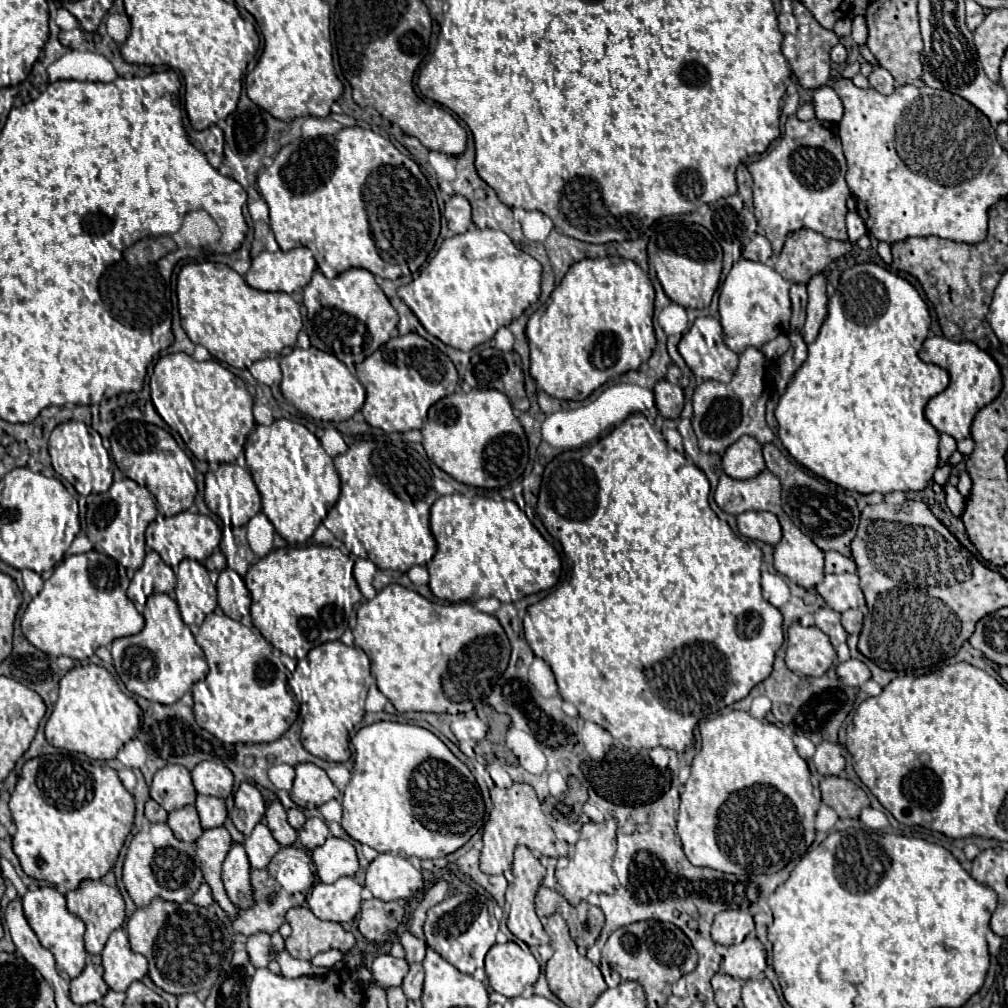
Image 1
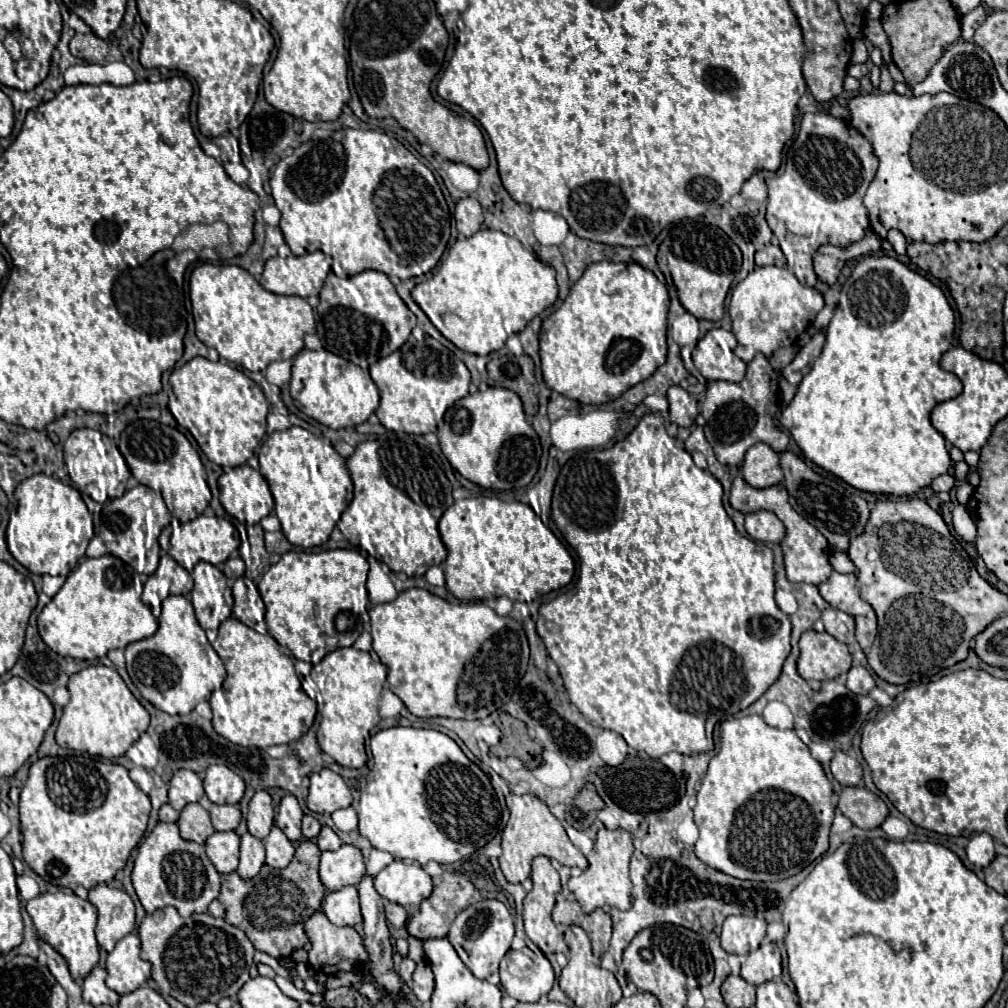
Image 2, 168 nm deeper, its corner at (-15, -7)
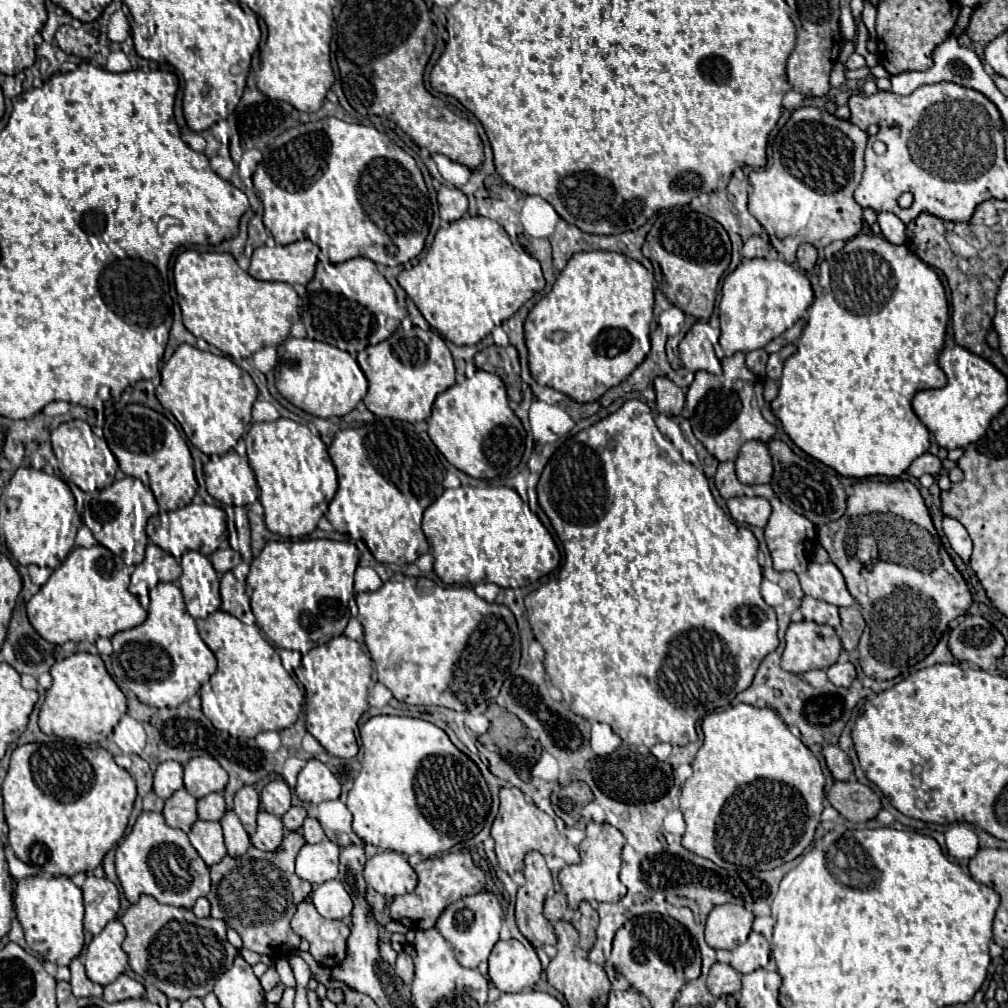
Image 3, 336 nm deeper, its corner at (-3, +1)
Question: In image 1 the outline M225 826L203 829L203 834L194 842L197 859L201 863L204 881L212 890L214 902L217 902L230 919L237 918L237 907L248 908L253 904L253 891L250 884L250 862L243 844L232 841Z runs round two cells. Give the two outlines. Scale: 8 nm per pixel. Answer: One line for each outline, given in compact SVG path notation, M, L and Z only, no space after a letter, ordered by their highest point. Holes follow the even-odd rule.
M225 826L203 829L203 834L194 842L197 859L201 863L204 881L212 890L214 902L217 902L230 919L237 918L237 907L229 899L221 879L222 866L231 849L232 837Z
M232 841L231 849L223 862L221 879L231 902L241 908L251 907L253 904L250 868L252 867L243 844Z

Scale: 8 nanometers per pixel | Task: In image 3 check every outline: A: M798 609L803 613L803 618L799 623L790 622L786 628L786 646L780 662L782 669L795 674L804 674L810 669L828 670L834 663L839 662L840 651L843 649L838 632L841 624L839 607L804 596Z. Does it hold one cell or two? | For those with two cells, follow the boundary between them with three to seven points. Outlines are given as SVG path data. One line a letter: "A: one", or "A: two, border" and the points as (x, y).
A: two, border (802, 619), (829, 624), (837, 631)

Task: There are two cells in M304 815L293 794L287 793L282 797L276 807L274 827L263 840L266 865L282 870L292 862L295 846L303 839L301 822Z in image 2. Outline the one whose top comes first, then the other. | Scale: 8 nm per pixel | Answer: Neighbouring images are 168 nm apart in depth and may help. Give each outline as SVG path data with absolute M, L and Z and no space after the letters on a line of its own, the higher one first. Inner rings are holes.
M293 794L284 795L280 805L276 807L275 824L292 844L297 845L303 839L301 822L304 815L298 799Z
M274 824L268 837L263 840L265 847L265 864L276 868L285 869L292 862L295 854L295 844L292 844L281 829Z

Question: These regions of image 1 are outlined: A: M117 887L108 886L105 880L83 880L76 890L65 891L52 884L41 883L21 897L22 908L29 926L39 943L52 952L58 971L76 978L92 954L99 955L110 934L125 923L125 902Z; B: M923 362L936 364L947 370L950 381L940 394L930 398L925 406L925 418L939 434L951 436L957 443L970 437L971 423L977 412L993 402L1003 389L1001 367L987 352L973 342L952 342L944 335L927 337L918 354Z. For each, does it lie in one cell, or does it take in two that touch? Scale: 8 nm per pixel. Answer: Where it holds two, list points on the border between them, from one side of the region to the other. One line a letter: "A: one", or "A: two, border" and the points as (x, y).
A: two, border (64, 892), (66, 907), (84, 924), (83, 944), (89, 955)
B: one

